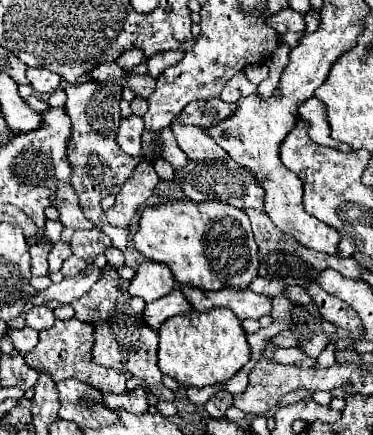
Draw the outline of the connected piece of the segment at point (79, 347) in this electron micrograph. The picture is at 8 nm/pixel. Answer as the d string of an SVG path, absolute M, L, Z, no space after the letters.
M78 318L70 320L56 320L52 328L40 332L40 342L24 356L26 364L34 370L46 370L52 374L56 382L76 378L80 382L86 382L102 392L114 392L122 394L126 390L126 376L120 370L102 368L90 360L90 346L92 346L92 326L80 322Z

